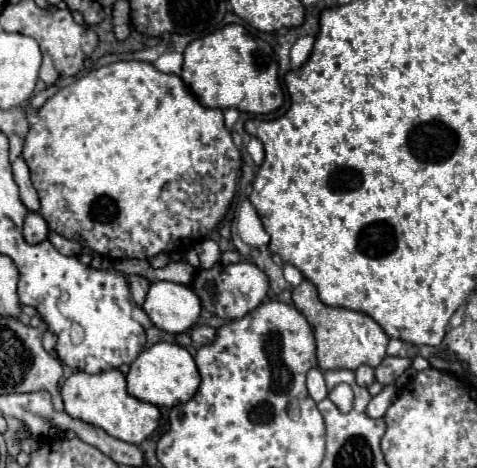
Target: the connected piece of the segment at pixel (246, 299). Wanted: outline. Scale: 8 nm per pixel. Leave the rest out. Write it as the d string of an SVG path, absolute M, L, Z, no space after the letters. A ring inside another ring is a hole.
M236 262L236 264L216 264L214 268L210 270L200 270L196 272L196 278L192 282L192 290L198 294L200 302L202 302L202 308L206 308L208 312L216 314L218 318L224 318L224 320L234 320L234 318L242 318L244 314L252 312L252 308L260 306L262 300L266 298L268 294L268 278L266 274L252 262ZM206 282L212 282L216 284L216 302L212 302L210 298L210 292L206 290Z

